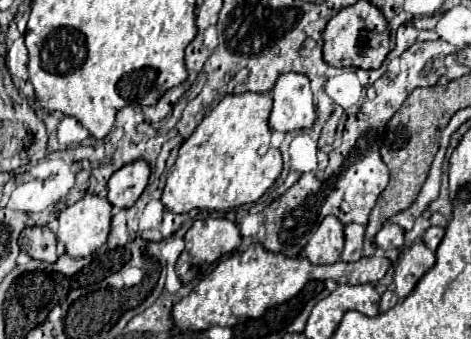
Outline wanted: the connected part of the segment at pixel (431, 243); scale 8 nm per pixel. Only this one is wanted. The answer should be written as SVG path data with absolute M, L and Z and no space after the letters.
M430 227L430 229L426 229L422 241L426 243L428 249L436 251L436 247L438 247L438 243L440 243L442 237L444 237L444 227Z

